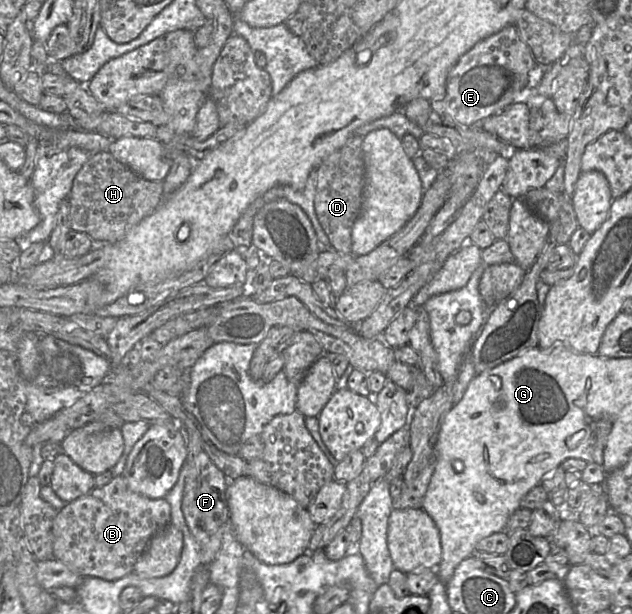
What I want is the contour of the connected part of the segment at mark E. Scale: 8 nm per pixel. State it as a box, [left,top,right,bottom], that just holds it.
[430,25,538,126]

